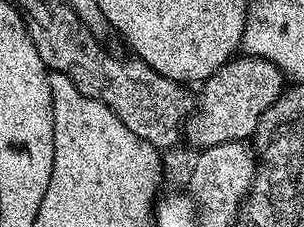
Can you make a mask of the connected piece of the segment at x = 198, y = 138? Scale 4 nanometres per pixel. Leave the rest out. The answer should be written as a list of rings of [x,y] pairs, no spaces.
[[[238,54],[200,84],[199,102],[183,128],[184,138],[190,139],[197,149],[248,140],[257,130],[263,113],[280,97],[286,83],[286,76],[271,61],[257,55]]]

